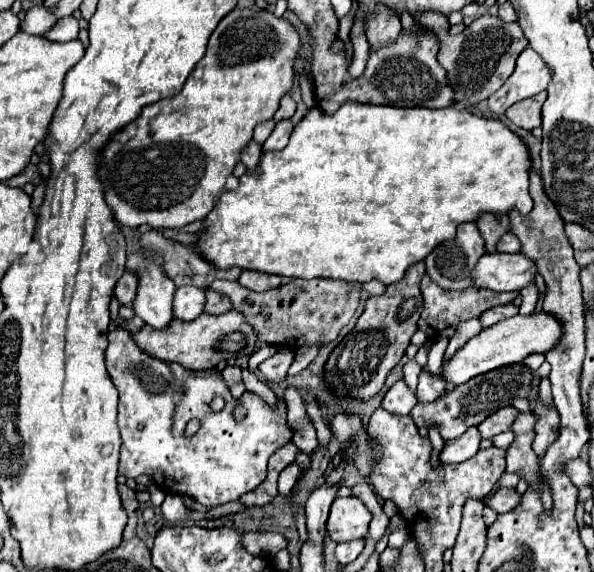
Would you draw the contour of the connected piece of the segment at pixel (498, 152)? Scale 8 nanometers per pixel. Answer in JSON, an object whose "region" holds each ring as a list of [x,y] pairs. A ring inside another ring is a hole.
{"region":[[[344,103],[334,115],[324,115],[318,107],[314,107],[292,131],[290,143],[272,155],[264,153],[260,167],[252,173],[244,173],[240,177],[240,185],[234,191],[224,191],[218,199],[218,205],[208,215],[206,227],[208,231],[198,239],[200,253],[212,261],[220,269],[240,267],[240,269],[254,269],[262,273],[276,273],[286,277],[302,277],[302,279],[342,279],[342,281],[372,281],[378,279],[384,285],[398,283],[406,269],[418,261],[424,261],[428,253],[432,253],[440,243],[450,241],[456,237],[456,229],[462,223],[476,221],[482,213],[492,213],[494,217],[508,215],[510,211],[518,211],[520,215],[528,215],[532,211],[532,197],[528,193],[528,177],[532,171],[532,157],[528,145],[512,133],[504,121],[492,117],[480,117],[470,113],[468,109],[396,109],[384,105],[362,105],[362,103]]]}

